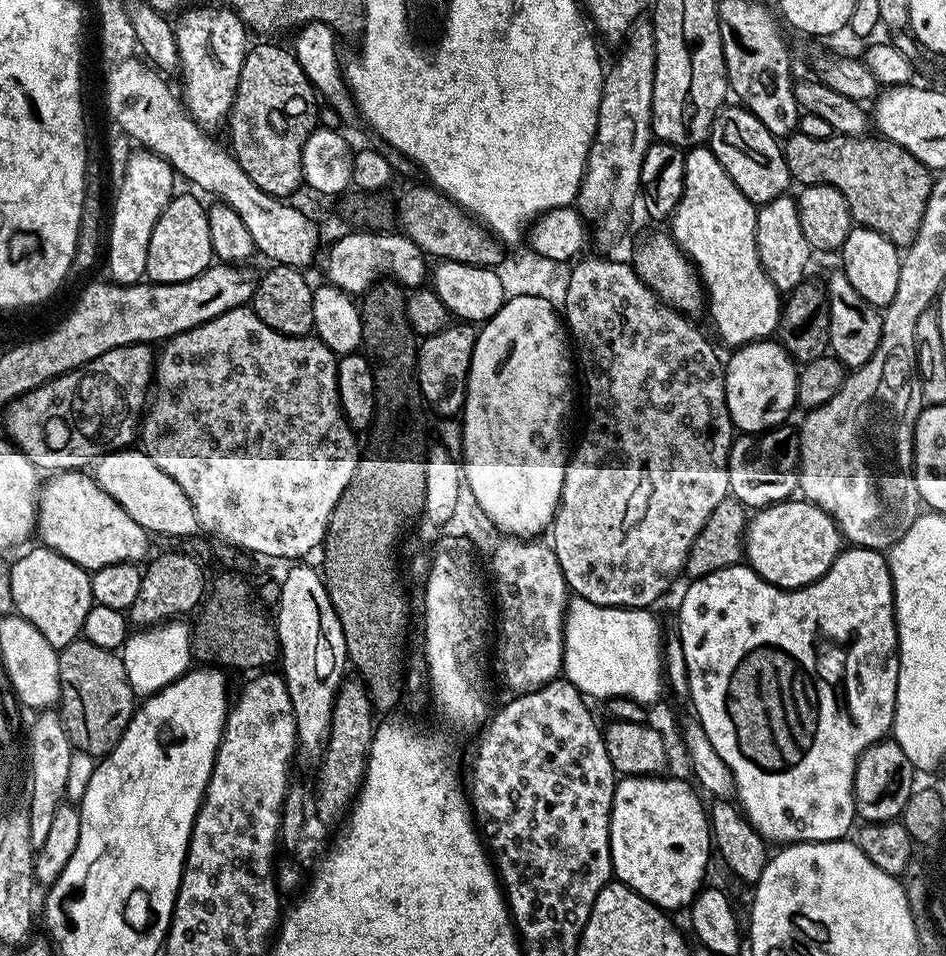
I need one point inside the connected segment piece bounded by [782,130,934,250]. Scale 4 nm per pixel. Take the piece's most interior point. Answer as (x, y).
(886, 188)

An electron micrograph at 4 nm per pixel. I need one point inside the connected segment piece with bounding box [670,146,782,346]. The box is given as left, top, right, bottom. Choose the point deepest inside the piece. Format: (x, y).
(714, 223)

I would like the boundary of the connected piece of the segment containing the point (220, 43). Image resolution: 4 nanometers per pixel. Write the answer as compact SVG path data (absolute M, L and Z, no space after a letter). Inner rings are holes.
M189 7L175 21L180 55L179 75L184 75L182 103L197 124L213 130L227 121L236 97L238 78L242 74L244 55L250 47L249 29L230 8ZM185 15L185 16L184 16ZM184 16L184 17L183 17Z

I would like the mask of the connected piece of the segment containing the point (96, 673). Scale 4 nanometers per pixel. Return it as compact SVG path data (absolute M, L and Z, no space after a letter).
M77 638L58 652L60 702L58 711L64 729L77 753L103 758L114 750L138 707L136 691L126 678L126 666L119 651L102 650L94 642Z

